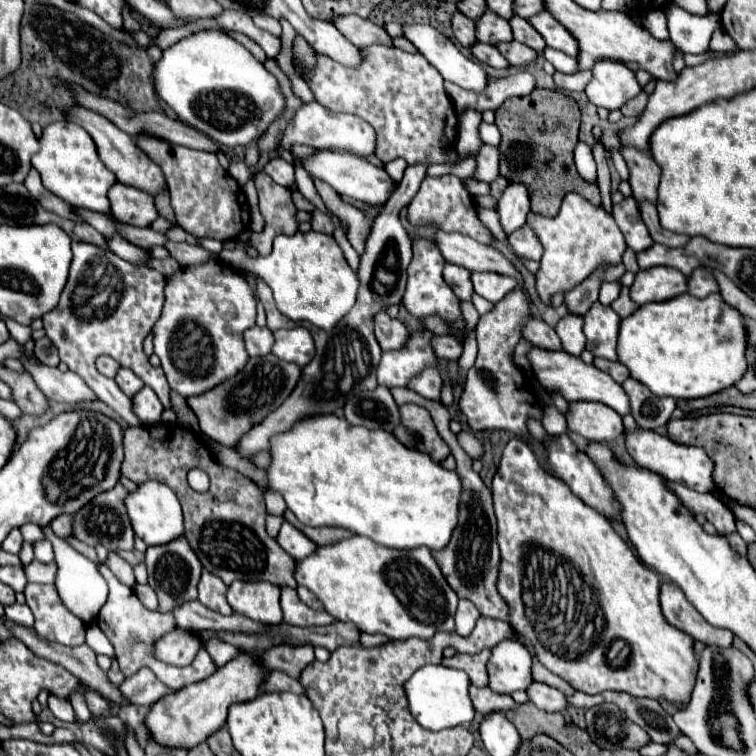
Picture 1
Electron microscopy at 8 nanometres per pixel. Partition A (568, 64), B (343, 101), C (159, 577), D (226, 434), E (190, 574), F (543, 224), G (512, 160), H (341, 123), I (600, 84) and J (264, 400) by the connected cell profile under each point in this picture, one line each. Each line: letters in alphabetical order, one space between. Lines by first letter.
A
B
C E
D J
F
G
H
I

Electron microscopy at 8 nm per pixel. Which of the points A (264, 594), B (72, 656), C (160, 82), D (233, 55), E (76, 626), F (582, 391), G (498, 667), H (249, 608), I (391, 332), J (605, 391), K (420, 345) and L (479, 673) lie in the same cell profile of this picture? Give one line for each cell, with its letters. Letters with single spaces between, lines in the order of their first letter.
A H
B
C D
E
F J
G
I
K
L

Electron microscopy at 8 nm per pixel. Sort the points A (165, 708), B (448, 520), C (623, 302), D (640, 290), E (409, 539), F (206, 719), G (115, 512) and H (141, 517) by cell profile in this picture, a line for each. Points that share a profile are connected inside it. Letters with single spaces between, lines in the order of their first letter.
A F
B E
C
D
G
H

